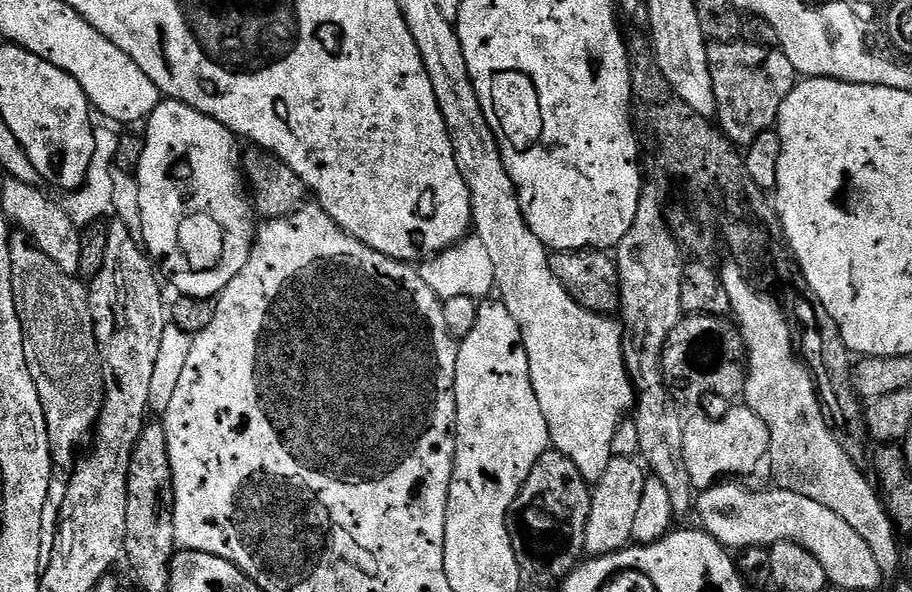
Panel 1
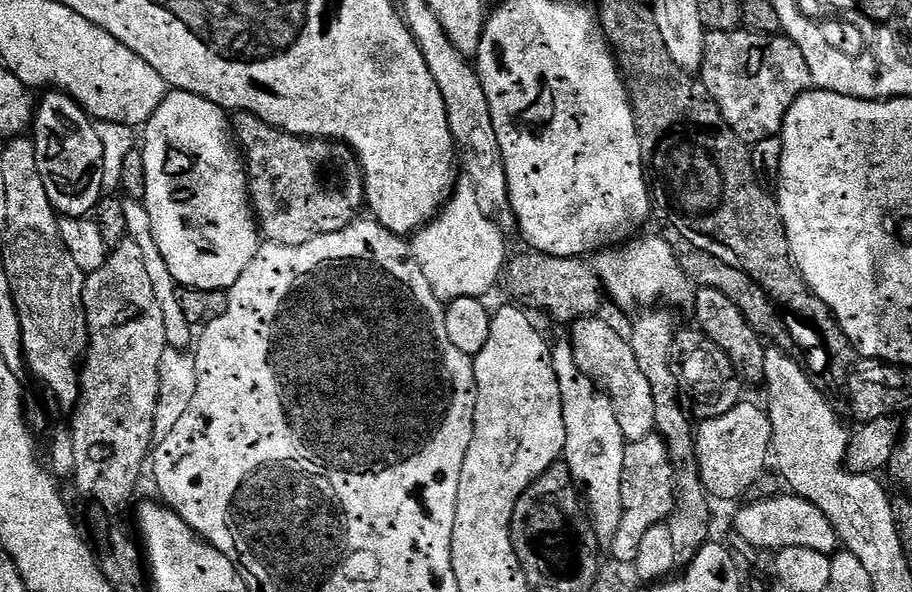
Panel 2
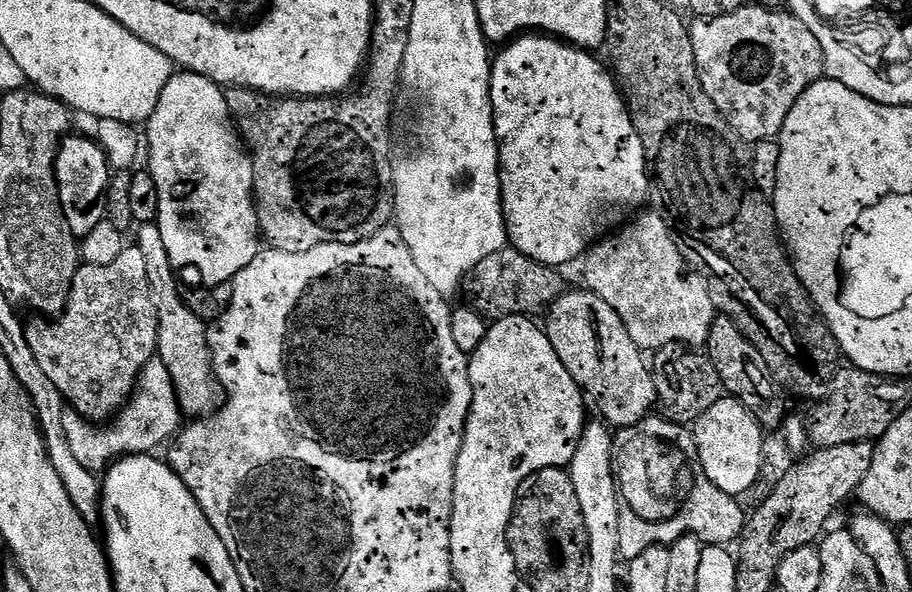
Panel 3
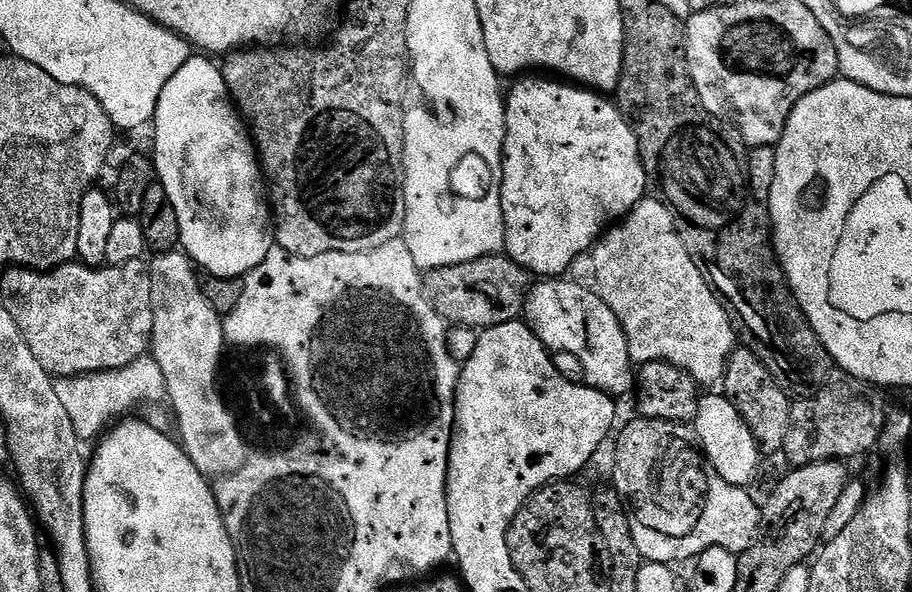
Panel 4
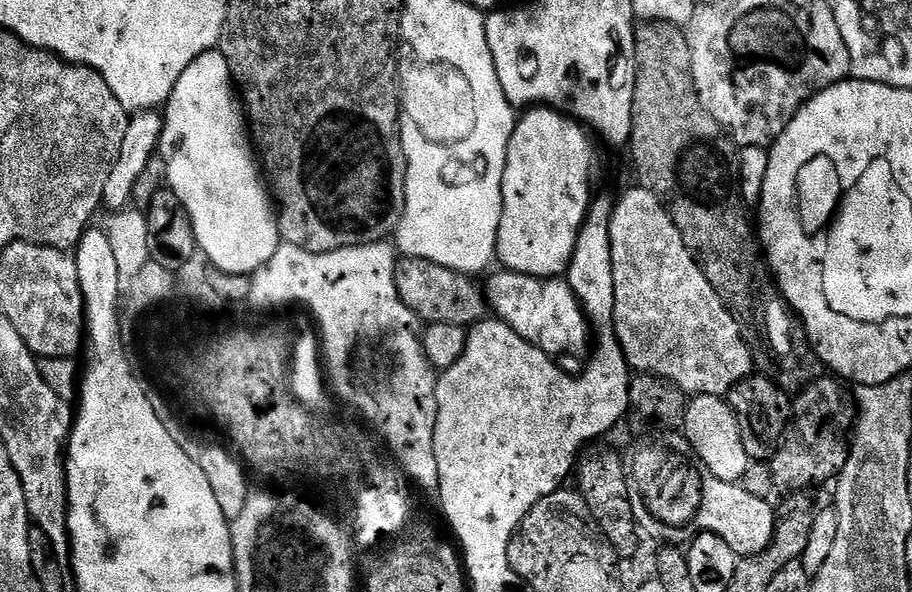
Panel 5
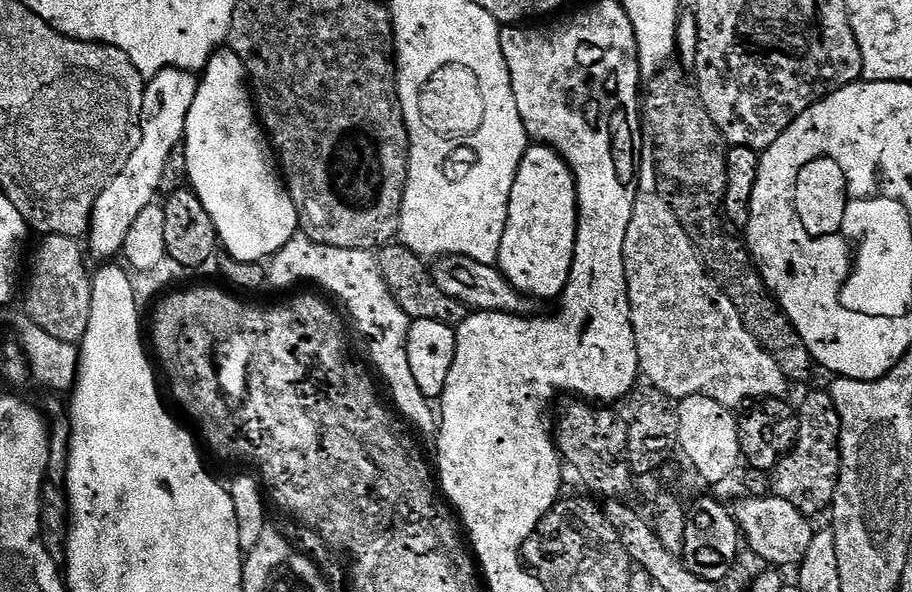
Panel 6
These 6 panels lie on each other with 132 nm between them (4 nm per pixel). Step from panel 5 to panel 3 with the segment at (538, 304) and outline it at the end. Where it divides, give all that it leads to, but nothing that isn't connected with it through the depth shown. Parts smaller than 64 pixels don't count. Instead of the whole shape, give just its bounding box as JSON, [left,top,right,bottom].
[546,290,656,428]

